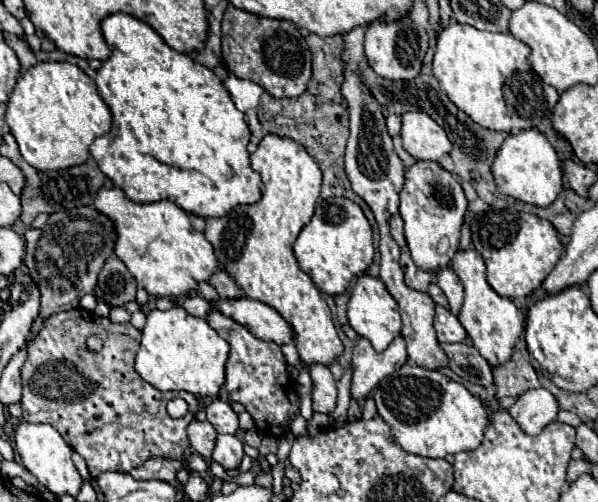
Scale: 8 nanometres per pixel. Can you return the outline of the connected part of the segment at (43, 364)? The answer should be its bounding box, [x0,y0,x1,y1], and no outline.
[22,308,198,478]

